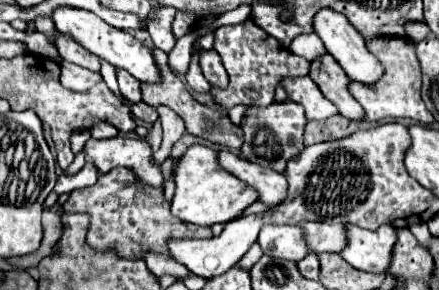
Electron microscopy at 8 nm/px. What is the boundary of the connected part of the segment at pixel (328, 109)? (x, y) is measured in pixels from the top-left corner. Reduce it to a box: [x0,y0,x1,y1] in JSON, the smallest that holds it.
[279,76,337,120]

